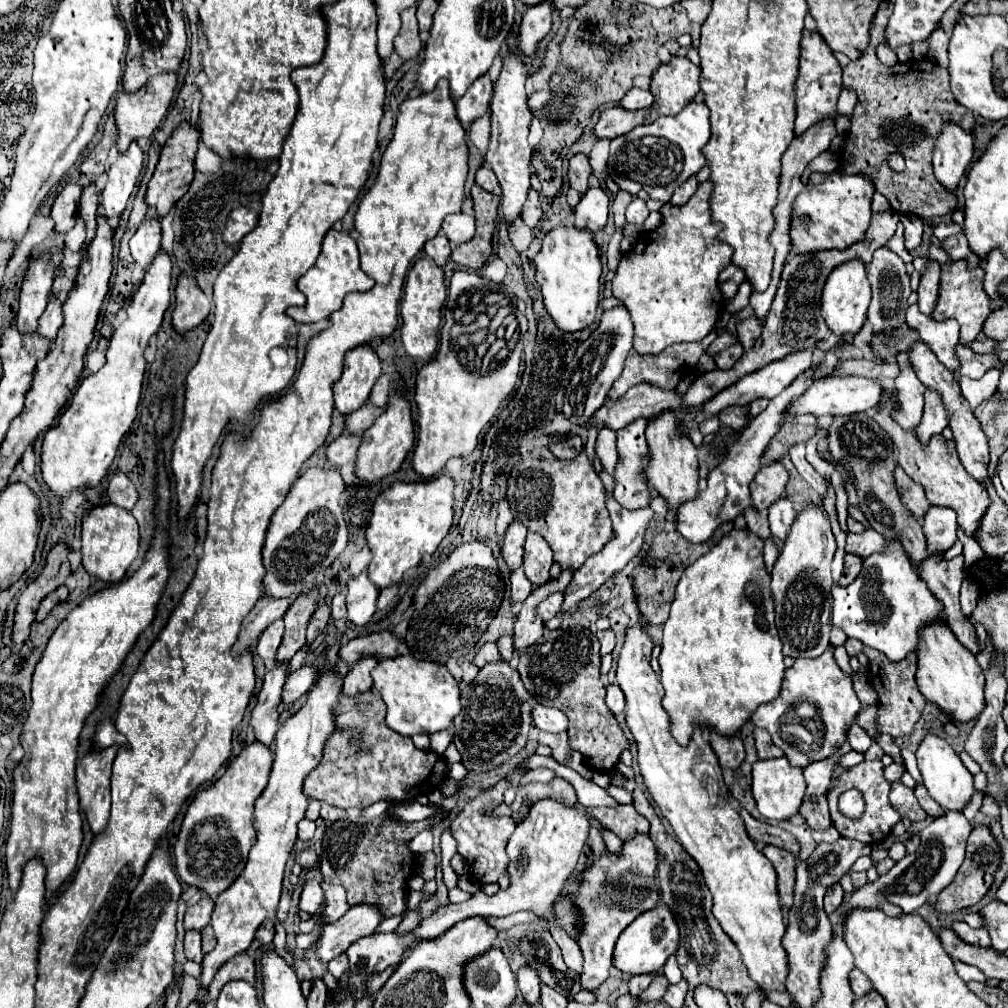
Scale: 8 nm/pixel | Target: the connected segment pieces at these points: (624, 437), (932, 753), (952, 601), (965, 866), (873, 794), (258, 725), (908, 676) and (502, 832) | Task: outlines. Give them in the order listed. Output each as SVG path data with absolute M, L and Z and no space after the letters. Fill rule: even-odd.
M637 418L635 422L631 422L629 426L625 426L623 430L617 432L617 452L619 452L619 462L615 466L615 488L613 488L613 496L615 500L629 510L637 510L643 508L651 502L651 494L649 494L649 484L647 484L647 460L651 460L651 456L647 456L647 438L645 438L645 428L647 428L647 420L645 418Z
M929 732L923 738L923 742L919 744L915 756L917 756L917 764L919 764L919 770L921 770L921 776L923 776L923 784L929 790L929 794L945 810L963 810L965 804L971 800L975 788L973 788L973 776L971 776L971 772L963 766L961 758L953 750L953 746L947 740L939 738L937 734Z
M959 554L953 560L939 560L931 556L921 564L921 578L927 582L935 598L941 600L949 628L955 632L959 642L965 644L965 648L975 654L977 652L975 628L969 624L967 616L961 614L959 606L959 590L965 580L963 562L965 562L963 554Z
M977 824L969 836L969 846L967 846L967 856L959 868L959 872L955 874L955 880L937 896L937 910L939 912L957 912L961 908L969 908L973 904L977 904L991 888L995 872L999 870L1001 864L1001 846L997 842L997 838L991 834L989 826L985 824Z
M865 760L865 762L857 764L857 766L851 766L851 768L843 770L841 776L835 778L835 786L829 792L831 820L833 820L833 826L839 830L839 834L845 836L845 838L855 838L855 840L867 842L867 844L875 844L875 842L881 842L883 838L887 838L889 832L891 832L891 828L901 820L899 814L889 804L889 798L887 798L889 788L891 788L891 784L883 778L883 764L879 760L875 760L875 762L867 762ZM849 788L855 788L855 790L863 792L863 798L865 798L865 804L867 804L865 816L861 816L855 820L849 820L849 818L841 816L839 810L837 810L837 798L839 798L839 794L845 792L845 790L849 790Z
M275 664L263 680L263 688L259 692L259 702L253 708L251 726L255 730L255 738L267 746L273 744L277 732L277 718L279 718L279 704L281 704L281 688L285 676L289 672L289 664Z
M849 638L845 642L845 648L847 648L847 654L849 656L857 656L859 652L863 652L867 658L869 658L869 670L867 670L867 678L869 678L869 684L877 690L879 694L879 716L877 716L877 728L893 738L897 736L907 736L915 722L919 720L923 708L925 708L925 698L923 694L919 692L917 684L915 684L915 670L917 670L917 656L915 652L909 652L899 664L887 660L883 654L867 648L865 644L861 644L859 640L855 638Z
M505 780L497 782L495 786L483 790L475 800L471 800L459 816L455 816L455 820L451 822L451 832L457 840L457 852L469 862L471 874L481 882L481 884L489 884L489 882L497 882L497 878L507 870L507 854L505 854L505 846L509 836L515 830L515 820L513 818L485 818L483 812L495 808L497 804L503 802L503 792L509 788L509 784Z

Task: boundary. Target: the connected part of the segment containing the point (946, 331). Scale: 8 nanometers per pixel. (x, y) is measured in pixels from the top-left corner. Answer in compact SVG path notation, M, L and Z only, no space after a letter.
M909 306L907 310L907 324L909 328L915 328L919 332L919 338L929 344L929 348L935 352L939 362L955 374L961 366L961 360L955 352L959 344L959 324L955 320L935 322L929 316L921 314L917 306Z

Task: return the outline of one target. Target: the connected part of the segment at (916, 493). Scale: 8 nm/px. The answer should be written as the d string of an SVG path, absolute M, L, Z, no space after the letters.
M901 466L895 468L895 484L897 484L897 490L899 490L899 496L903 500L903 504L917 516L917 518L923 518L927 508L931 504L927 504L927 498L925 498L925 492L923 492L923 486L915 484L905 472Z

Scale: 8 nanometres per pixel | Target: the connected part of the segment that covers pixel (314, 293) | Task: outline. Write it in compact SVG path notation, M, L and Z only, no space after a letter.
M331 228L323 240L323 248L321 248L321 254L319 254L315 266L299 278L297 286L307 296L307 304L305 306L291 306L291 308L287 308L287 314L295 322L313 324L313 322L319 322L323 318L329 318L331 312L339 310L343 306L345 294L371 290L373 278L369 278L369 274L365 274L361 270L357 242L347 232L339 232L339 230Z

